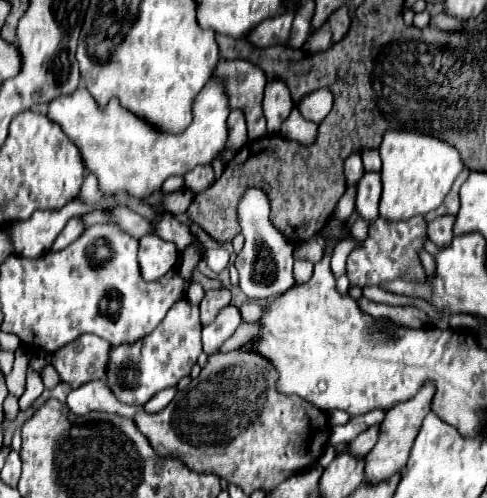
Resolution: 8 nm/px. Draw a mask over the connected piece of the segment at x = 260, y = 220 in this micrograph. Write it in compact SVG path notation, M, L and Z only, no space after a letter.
M249 188L239 202L239 224L245 236L245 246L237 254L235 268L239 272L239 286L247 298L275 298L295 286L293 278L293 246L273 228L269 220L269 200L259 188Z

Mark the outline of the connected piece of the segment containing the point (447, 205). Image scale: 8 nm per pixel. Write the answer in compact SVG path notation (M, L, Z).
M465 170L463 176L455 180L453 188L449 190L449 194L445 196L445 200L443 200L443 204L441 204L441 212L439 212L439 214L451 214L451 216L457 214L457 208L459 208L459 186L467 180L467 176L469 176L469 170Z

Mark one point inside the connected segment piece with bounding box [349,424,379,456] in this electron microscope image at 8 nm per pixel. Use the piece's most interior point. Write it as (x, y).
(366, 440)

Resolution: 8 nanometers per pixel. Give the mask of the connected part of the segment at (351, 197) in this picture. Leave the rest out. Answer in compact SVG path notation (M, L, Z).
M357 184L347 188L345 196L339 200L339 204L335 208L335 216L339 216L341 220L349 218L353 214L353 210L355 210L355 196L357 196Z

